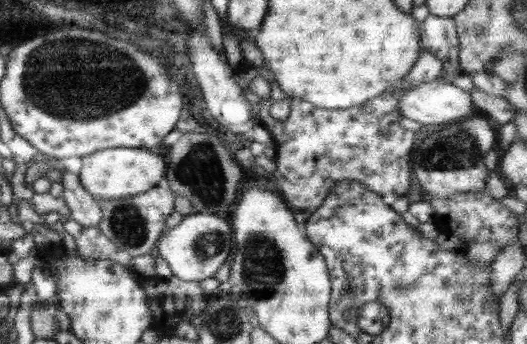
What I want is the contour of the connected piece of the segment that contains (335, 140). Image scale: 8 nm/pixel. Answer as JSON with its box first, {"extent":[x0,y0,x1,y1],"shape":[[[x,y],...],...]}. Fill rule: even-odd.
{"extent":[236,47,443,211],"shape":[[[423,47],[420,49],[420,57],[416,59],[414,67],[408,71],[408,75],[403,78],[393,91],[386,91],[376,96],[376,98],[368,100],[368,102],[352,105],[347,109],[325,109],[314,106],[311,102],[300,100],[300,98],[290,98],[291,112],[290,116],[284,122],[274,120],[266,109],[274,102],[286,98],[286,94],[276,86],[277,82],[274,80],[272,72],[270,70],[256,70],[259,67],[251,63],[246,64],[246,66],[248,66],[248,70],[240,72],[240,76],[237,74],[236,81],[240,85],[240,88],[244,90],[246,100],[250,103],[251,108],[256,104],[264,108],[260,111],[260,119],[271,132],[273,145],[275,146],[276,168],[272,173],[276,179],[278,190],[282,193],[284,200],[286,200],[292,210],[311,211],[318,208],[326,200],[328,194],[332,194],[332,188],[336,186],[336,182],[344,180],[360,182],[360,184],[368,186],[368,190],[380,194],[386,200],[401,197],[404,192],[408,191],[411,181],[411,166],[408,166],[408,162],[410,162],[410,157],[412,156],[410,152],[416,146],[414,146],[414,132],[412,130],[404,130],[399,123],[402,116],[397,110],[398,101],[400,101],[402,93],[406,91],[406,87],[416,87],[420,83],[430,82],[438,77],[438,74],[443,69],[440,58],[436,58],[436,56]],[[256,76],[264,78],[264,80],[268,81],[268,84],[274,84],[274,86],[270,85],[270,95],[268,97],[262,98],[248,88],[252,79],[256,78]]]}

